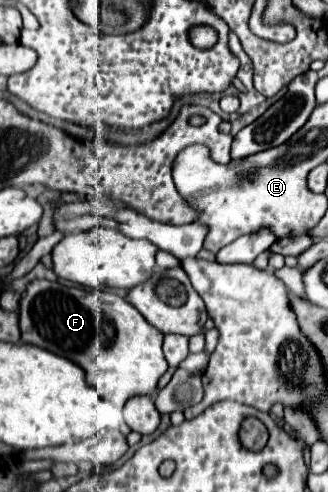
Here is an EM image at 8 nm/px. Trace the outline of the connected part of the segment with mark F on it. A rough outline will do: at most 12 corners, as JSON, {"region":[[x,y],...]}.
{"region":[[33,280],[21,342],[101,398],[155,394],[163,334],[109,292]]}

